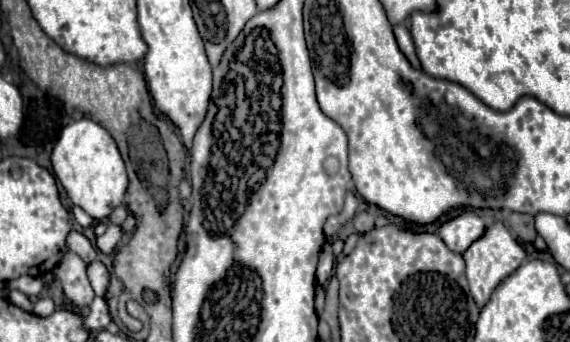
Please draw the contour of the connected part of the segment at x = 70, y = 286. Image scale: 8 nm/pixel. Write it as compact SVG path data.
M66 252L60 264L54 268L54 274L62 282L64 294L76 306L88 306L94 300L94 290L86 276L86 264L78 254Z

